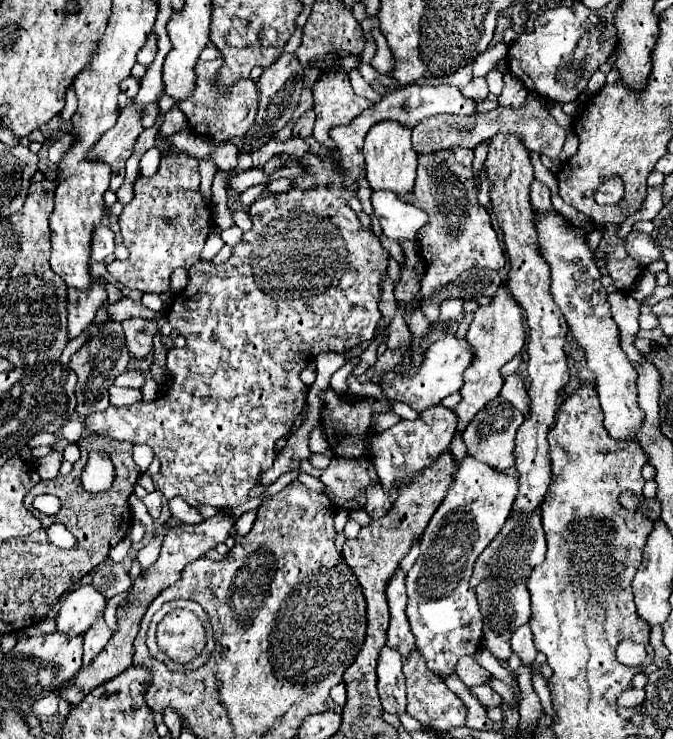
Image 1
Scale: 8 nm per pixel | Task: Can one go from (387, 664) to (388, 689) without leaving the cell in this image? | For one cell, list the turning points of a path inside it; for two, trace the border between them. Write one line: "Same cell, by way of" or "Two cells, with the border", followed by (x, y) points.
Same cell, by way of (383, 687)

